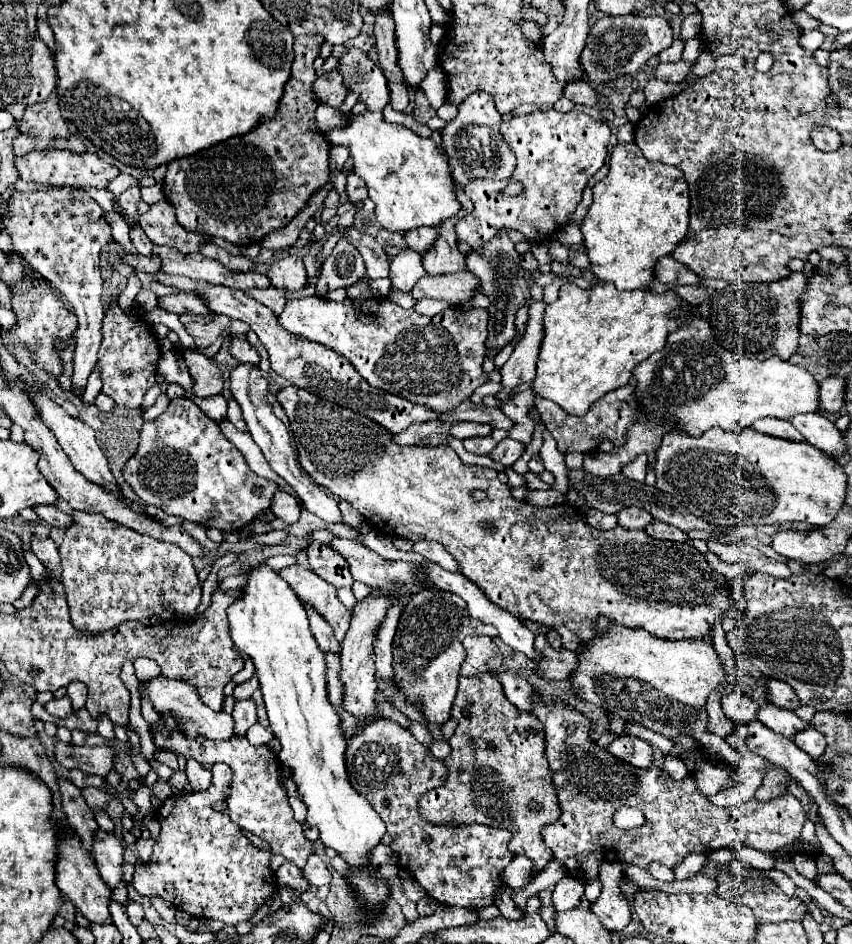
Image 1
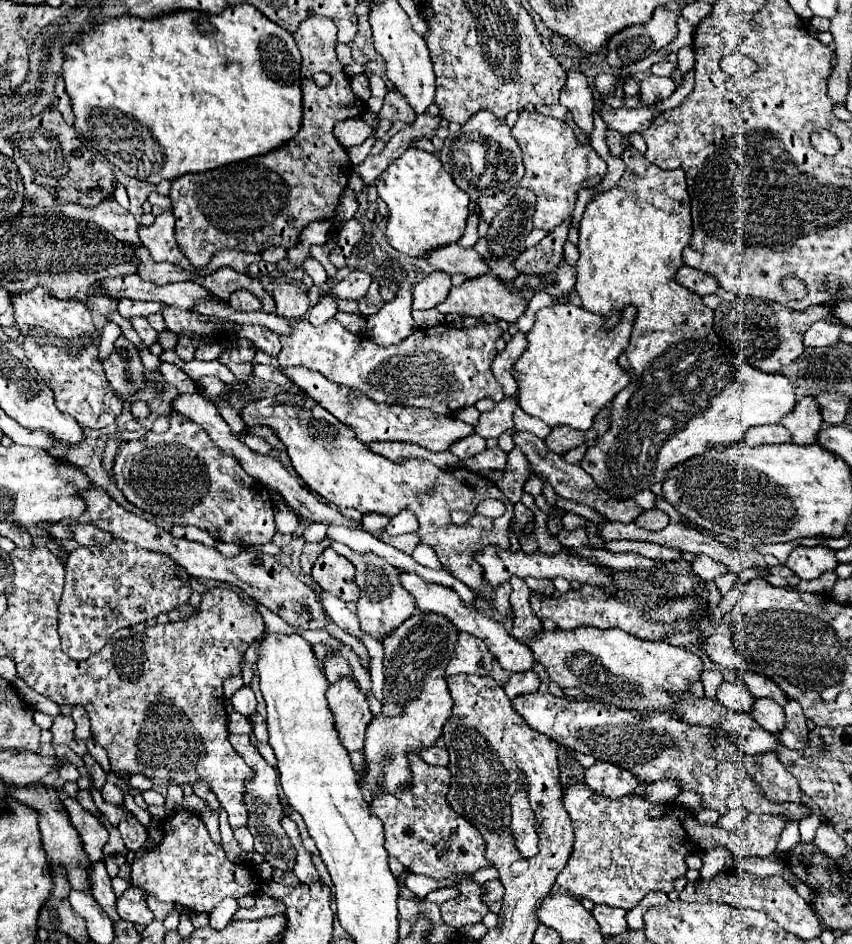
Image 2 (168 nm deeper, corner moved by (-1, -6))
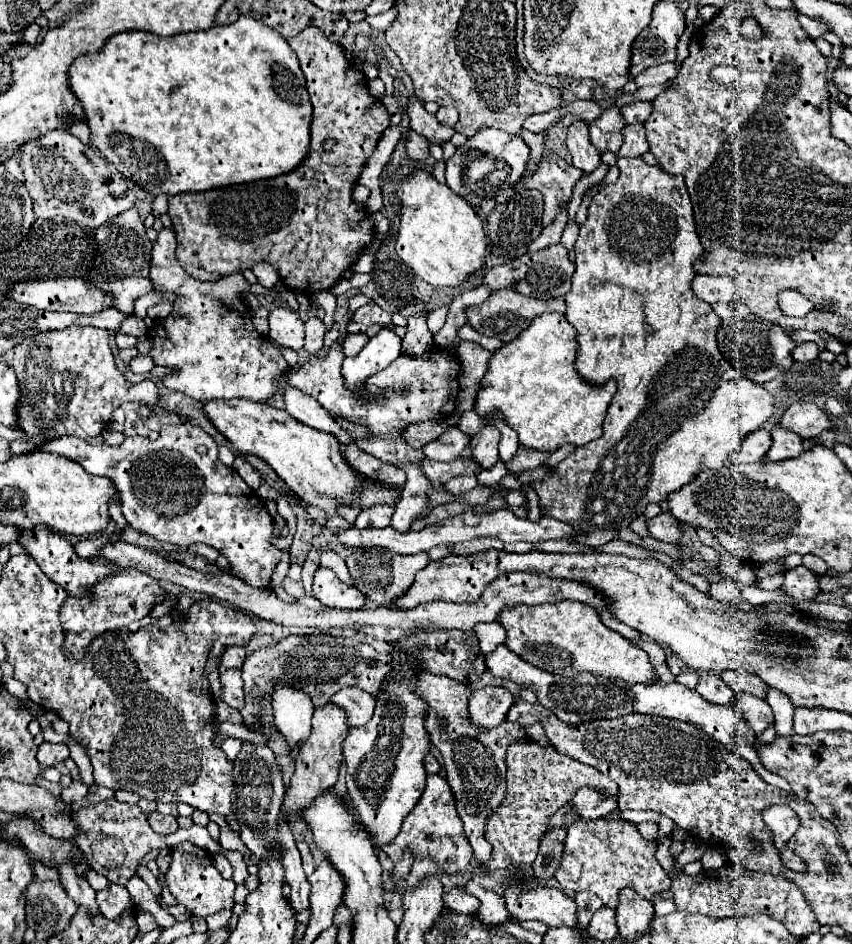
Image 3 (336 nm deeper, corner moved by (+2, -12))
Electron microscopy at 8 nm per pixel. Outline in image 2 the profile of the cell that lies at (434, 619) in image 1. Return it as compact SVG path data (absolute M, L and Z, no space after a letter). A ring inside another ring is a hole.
M416 611L400 627L390 633L384 645L384 703L380 717L372 717L364 739L364 771L360 775L360 787L366 801L372 801L382 793L400 793L412 785L412 773L408 769L408 753L420 753L436 743L442 735L442 725L452 713L452 697L444 681L444 669L448 657L454 655L456 627L438 617L436 613Z

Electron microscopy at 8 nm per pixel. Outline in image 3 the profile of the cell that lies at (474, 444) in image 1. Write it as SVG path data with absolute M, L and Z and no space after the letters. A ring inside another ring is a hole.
M451 427L449 431L445 431L445 435L441 435L441 439L435 439L433 443L425 445L423 453L431 461L449 463L459 459L465 447L469 447L469 443L471 443L471 437L467 433L463 433L459 427Z

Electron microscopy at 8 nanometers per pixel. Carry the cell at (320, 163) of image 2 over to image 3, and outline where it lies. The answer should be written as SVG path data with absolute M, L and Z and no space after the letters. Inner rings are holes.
M309 25L299 35L289 39L289 45L297 53L313 103L311 149L303 163L293 171L277 175L273 179L209 189L205 193L179 193L169 197L169 217L177 235L179 265L199 281L217 281L233 271L245 271L251 269L255 263L269 261L291 291L311 295L313 291L333 287L339 281L341 273L357 259L357 253L373 239L373 221L363 207L353 203L351 191L357 185L361 167L373 153L381 133L389 127L389 113L379 99L373 99L367 93L365 75L359 69L353 69L353 63L343 57L343 47L331 43L325 37L323 29ZM331 137L337 141L337 145L333 147L333 151L325 153L321 145L325 139Z

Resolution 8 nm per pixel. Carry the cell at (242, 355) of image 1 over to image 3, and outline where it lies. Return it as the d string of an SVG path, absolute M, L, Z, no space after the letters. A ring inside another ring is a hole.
M285 385L281 389L281 395L285 401L285 411L291 417L295 417L297 421L301 421L303 425L309 425L313 429L337 435L339 443L343 443L343 445L351 443L347 433L341 431L341 427L337 427L337 423L331 419L331 415L313 397L309 397L307 393L303 393L301 389L297 389L293 385Z

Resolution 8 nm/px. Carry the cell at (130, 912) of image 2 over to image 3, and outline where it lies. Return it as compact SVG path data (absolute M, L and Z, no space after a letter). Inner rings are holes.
M111 885L109 889L99 891L97 893L97 903L99 903L99 909L101 909L103 917L107 917L109 921L115 921L129 911L131 913L139 911L139 905L135 903L135 899L121 885Z

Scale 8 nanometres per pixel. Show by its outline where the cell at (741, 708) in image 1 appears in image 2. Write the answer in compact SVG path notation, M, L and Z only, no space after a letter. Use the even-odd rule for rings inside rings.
M722 681L716 691L716 699L722 701L728 709L748 711L748 713L754 703L754 697L748 693L748 687L744 683L734 683L734 681Z

